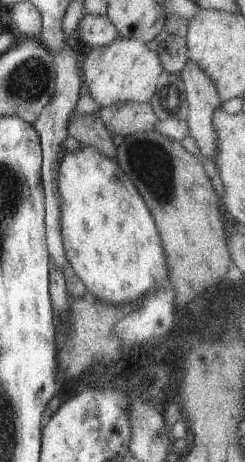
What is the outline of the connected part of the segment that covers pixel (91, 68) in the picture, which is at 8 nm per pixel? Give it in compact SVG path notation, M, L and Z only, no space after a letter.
M119 36L112 44L92 48L84 60L82 71L83 82L86 82L92 98L98 106L106 107L124 102L151 102L164 67L158 52L148 48L146 43Z

